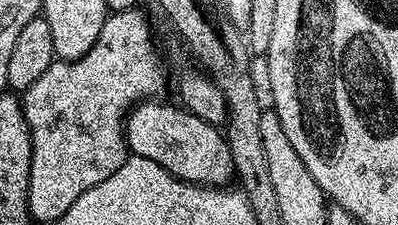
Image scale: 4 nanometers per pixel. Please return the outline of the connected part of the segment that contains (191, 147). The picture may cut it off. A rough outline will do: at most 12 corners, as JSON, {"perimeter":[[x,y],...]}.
{"perimeter":[[146,101],[125,120],[135,156],[189,184],[234,179],[218,125]]}

